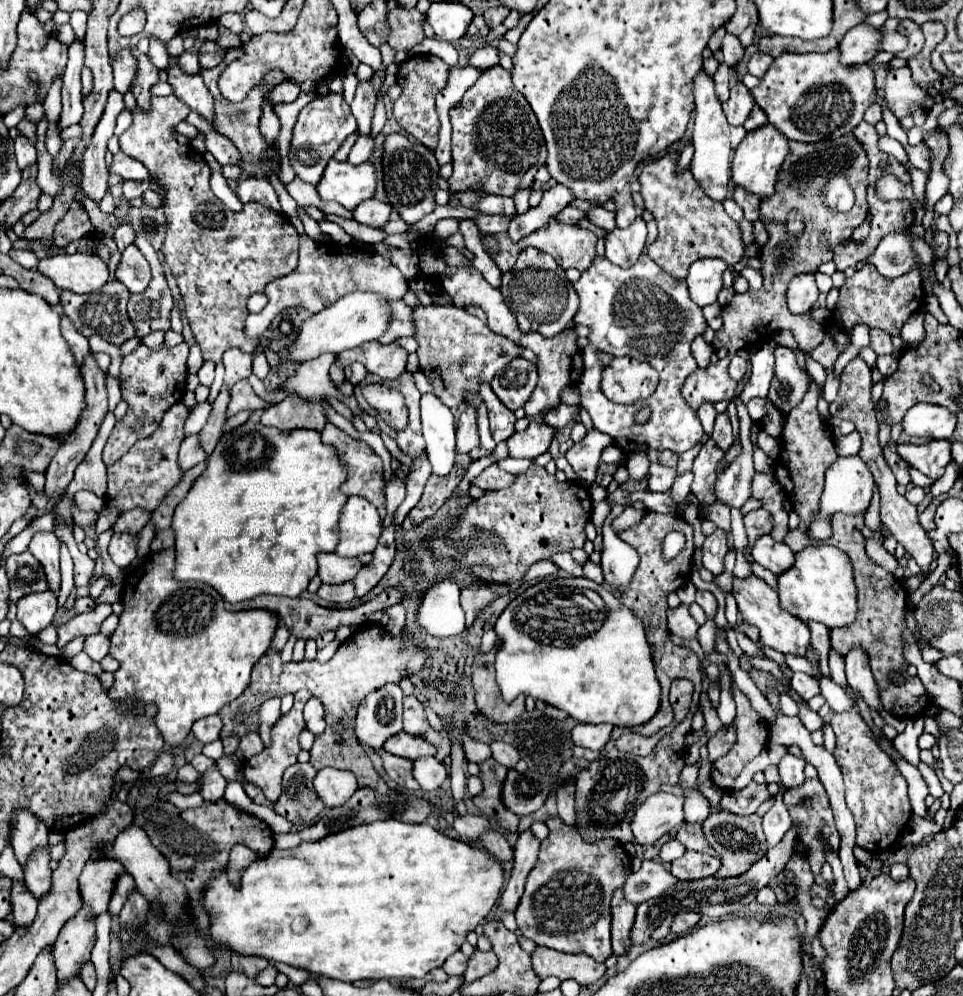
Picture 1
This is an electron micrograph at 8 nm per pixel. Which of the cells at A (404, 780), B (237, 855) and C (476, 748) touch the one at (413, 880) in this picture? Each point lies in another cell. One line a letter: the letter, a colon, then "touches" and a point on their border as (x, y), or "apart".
A: apart
B: touches (239, 874)
C: apart

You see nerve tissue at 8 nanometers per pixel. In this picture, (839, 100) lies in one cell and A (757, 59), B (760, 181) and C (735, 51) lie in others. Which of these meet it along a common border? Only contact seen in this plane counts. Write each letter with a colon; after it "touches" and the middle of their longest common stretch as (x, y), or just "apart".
A: touches (767, 68)
B: touches (779, 130)
C: apart

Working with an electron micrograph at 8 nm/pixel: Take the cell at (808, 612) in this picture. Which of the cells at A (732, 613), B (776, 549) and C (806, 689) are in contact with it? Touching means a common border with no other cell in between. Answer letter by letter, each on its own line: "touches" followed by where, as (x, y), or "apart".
A: apart
B: touches (790, 567)
C: apart

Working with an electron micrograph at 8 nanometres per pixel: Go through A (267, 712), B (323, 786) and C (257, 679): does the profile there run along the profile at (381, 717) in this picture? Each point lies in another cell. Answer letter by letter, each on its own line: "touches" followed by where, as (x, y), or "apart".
A: apart
B: apart
C: touches (358, 707)

